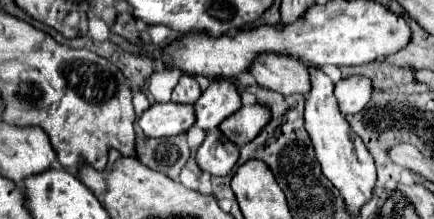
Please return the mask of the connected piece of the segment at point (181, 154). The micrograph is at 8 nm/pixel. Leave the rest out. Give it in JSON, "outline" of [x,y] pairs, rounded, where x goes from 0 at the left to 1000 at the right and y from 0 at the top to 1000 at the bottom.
{"outline":[[[429,612],[387,621],[387,630],[341,630],[313,621],[313,721],[341,767],[382,795],[406,822],[410,785],[424,767],[438,712]]]}

